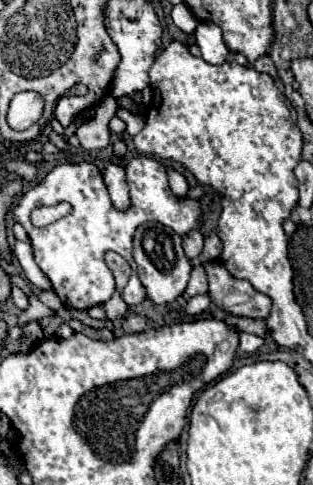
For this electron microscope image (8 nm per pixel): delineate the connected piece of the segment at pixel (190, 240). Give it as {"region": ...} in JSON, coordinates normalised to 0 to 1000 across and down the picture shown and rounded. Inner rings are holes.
{"region":[[[610,474],[585,487],[585,511],[604,532],[629,532],[649,520],[649,487],[636,474]]]}

